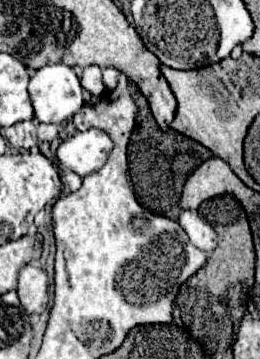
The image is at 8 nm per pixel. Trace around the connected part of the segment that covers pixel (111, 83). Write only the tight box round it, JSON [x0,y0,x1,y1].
[102,67,120,91]

